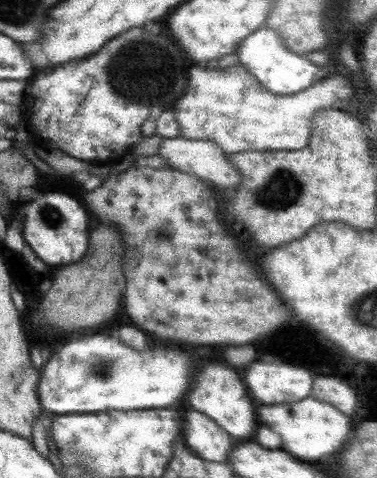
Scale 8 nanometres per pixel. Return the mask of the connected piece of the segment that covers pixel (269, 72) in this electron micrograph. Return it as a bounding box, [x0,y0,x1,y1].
[233,25,319,95]

